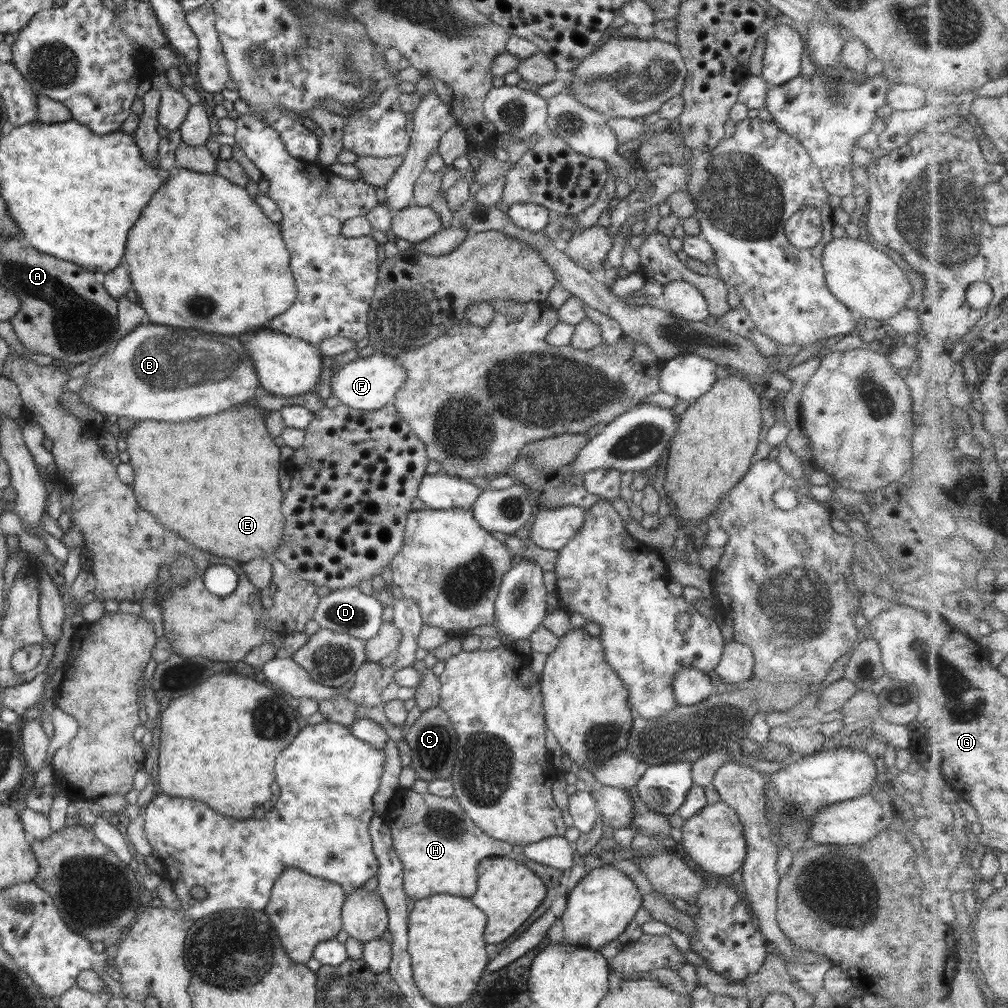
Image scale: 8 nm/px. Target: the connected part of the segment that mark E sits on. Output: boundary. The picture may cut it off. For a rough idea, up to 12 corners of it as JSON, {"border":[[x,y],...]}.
{"border":[[258,407],[142,420],[140,509],[191,546],[271,559],[279,449]]}

